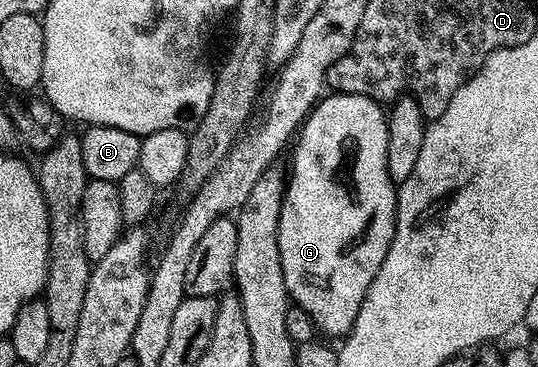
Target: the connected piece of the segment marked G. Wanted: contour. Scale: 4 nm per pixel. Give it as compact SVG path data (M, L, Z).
M331 93L326 97L320 98L319 102L311 108L310 115L303 120L298 132L297 138L294 140L293 148L295 152L291 155L291 175L289 171L289 178L286 180L283 188L283 204L281 205L281 221L277 229L277 245L281 249L281 273L285 273L285 289L287 290L290 302L296 307L305 309L305 313L309 313L309 317L315 322L316 328L320 332L323 331L327 335L339 335L338 337L346 336L347 332L351 330L353 321L357 317L357 313L361 309L361 305L365 301L365 293L369 289L369 285L373 281L373 277L377 277L377 269L381 269L381 261L385 261L385 253L389 253L389 245L395 236L395 201L397 198L396 184L391 182L389 177L389 169L387 168L387 146L389 145L389 137L387 136L387 115L384 108L376 103L374 99L365 97L364 95L344 95L342 93Z

